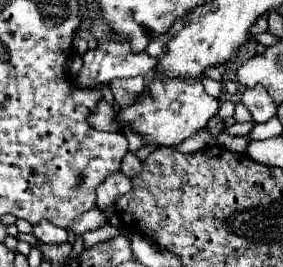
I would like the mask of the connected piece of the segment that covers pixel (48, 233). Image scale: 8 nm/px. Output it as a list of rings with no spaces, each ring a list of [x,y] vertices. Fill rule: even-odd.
[[[42,220],[40,224],[34,226],[34,236],[44,244],[62,244],[68,240],[68,230],[58,228],[48,220]]]

